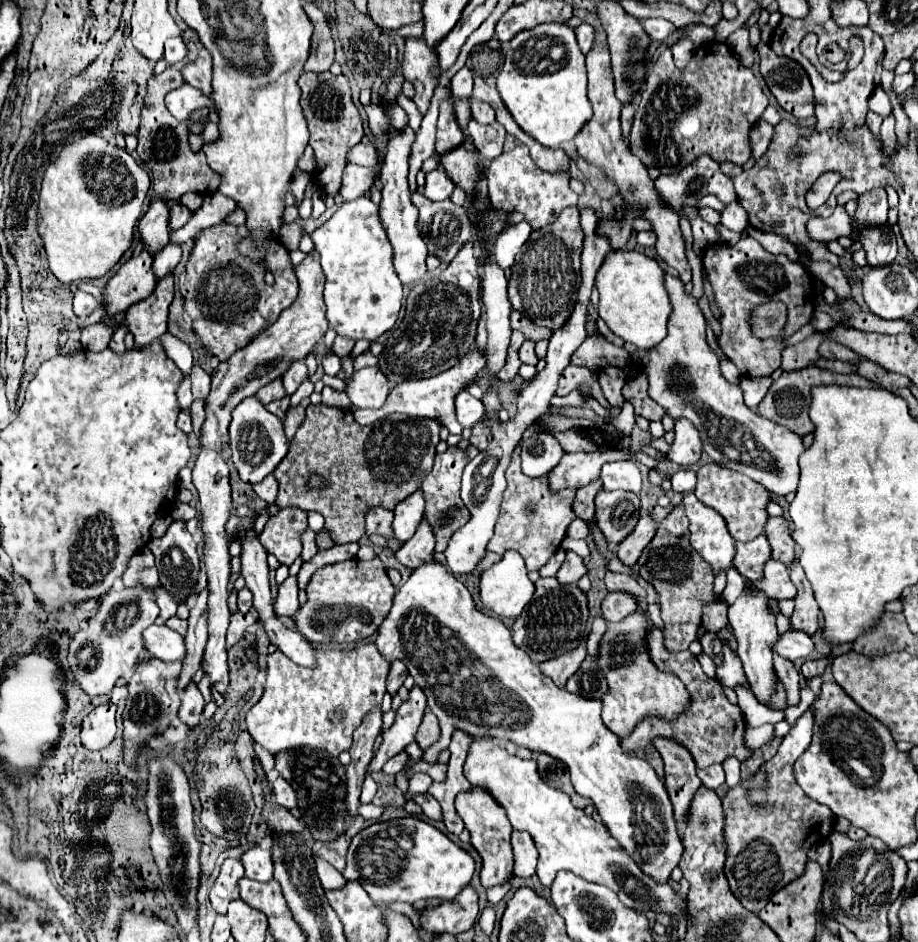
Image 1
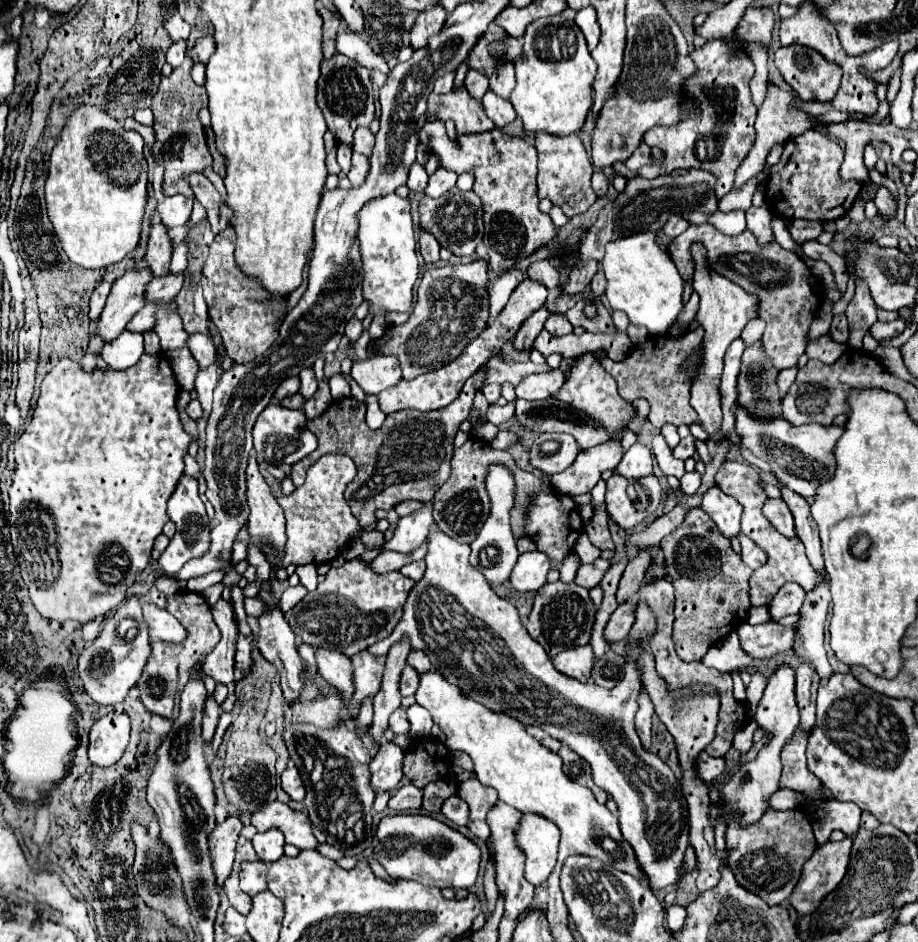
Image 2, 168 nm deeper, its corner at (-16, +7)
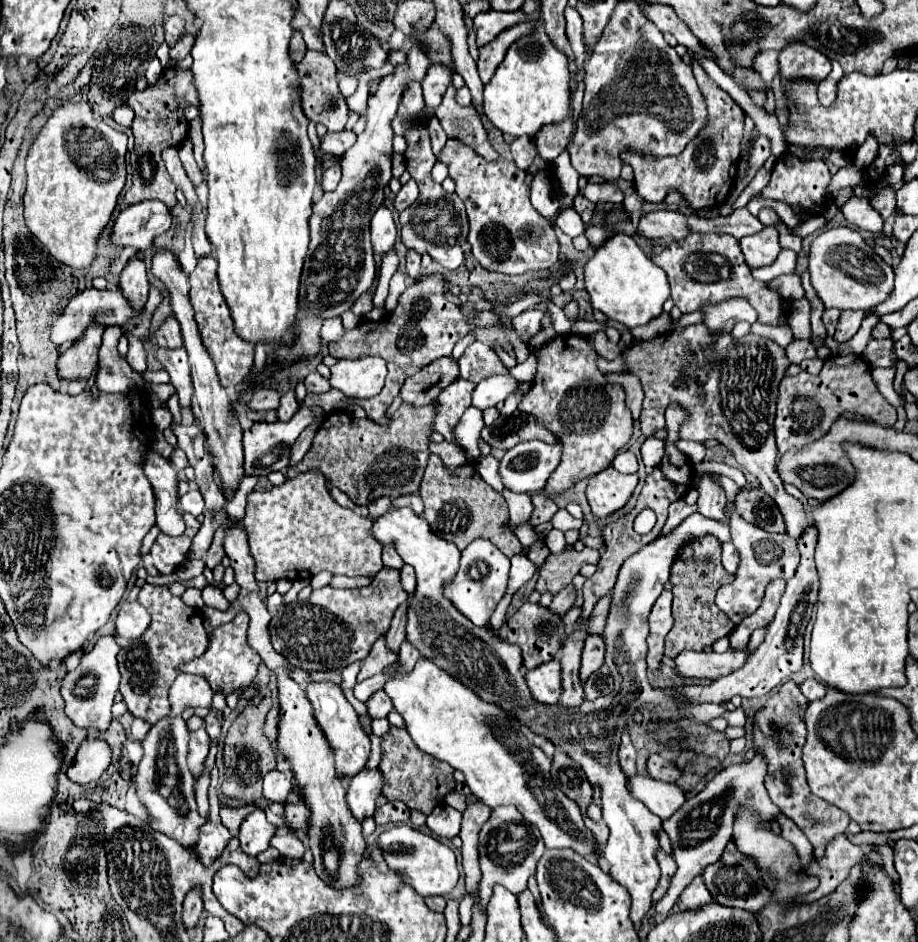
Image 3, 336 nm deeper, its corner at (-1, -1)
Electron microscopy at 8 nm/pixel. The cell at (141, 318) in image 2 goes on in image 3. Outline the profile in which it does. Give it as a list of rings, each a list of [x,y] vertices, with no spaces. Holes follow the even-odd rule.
[[[109,326],[103,332],[103,344],[99,350],[99,370],[95,376],[99,392],[131,392],[133,388],[143,388],[145,380],[141,374],[133,372],[127,360],[117,352],[117,342],[123,336],[119,326]]]

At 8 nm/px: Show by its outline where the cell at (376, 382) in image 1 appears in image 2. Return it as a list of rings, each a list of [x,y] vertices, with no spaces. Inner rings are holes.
[[[378,354],[376,358],[366,358],[352,366],[350,376],[366,394],[380,394],[386,388],[392,388],[400,382],[402,372],[394,356]]]

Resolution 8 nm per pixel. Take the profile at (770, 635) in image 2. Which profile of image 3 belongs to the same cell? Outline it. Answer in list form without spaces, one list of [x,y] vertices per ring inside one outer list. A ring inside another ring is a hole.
[[[685,650],[675,658],[675,674],[681,678],[709,678],[717,680],[737,668],[741,668],[747,660],[749,652],[745,650],[727,650],[723,654],[717,652],[693,652]]]

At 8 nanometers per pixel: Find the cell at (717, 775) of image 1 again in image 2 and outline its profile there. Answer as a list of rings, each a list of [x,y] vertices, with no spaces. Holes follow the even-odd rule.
[[[706,752],[698,756],[698,776],[704,782],[716,782],[718,776],[722,776],[726,770],[726,760],[724,758],[712,758]]]

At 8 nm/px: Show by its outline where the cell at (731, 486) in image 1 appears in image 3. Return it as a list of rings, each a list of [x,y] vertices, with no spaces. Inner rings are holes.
[[[729,504],[729,510],[731,510],[731,520],[729,520],[731,540],[739,552],[739,568],[735,572],[735,580],[729,586],[721,586],[717,590],[715,604],[735,624],[739,624],[745,616],[751,616],[761,606],[765,586],[771,580],[775,580],[775,578],[789,580],[795,574],[795,568],[799,564],[799,550],[797,550],[797,540],[793,540],[789,534],[779,534],[779,536],[769,534],[769,532],[745,522],[733,510],[733,504]]]

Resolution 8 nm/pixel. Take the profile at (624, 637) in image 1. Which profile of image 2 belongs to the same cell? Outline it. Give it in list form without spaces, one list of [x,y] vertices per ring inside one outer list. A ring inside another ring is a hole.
[[[646,690],[640,692],[638,696],[638,712],[636,712],[636,732],[644,744],[644,748],[648,750],[648,744],[650,744],[650,720],[652,720],[652,714],[654,714],[654,704],[652,700],[648,698]]]

